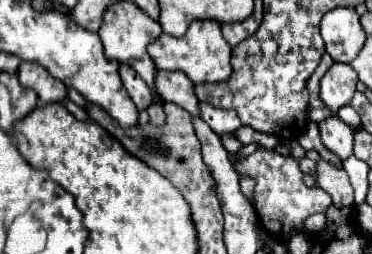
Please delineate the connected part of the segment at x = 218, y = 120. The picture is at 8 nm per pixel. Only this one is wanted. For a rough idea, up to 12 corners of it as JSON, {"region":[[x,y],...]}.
{"region":[[201,103],[201,117],[219,135],[235,135],[235,111]]}

